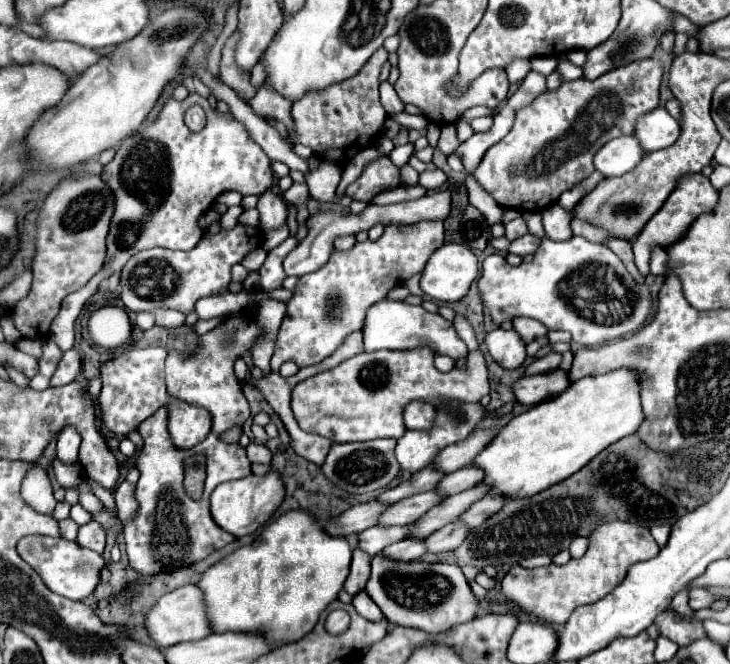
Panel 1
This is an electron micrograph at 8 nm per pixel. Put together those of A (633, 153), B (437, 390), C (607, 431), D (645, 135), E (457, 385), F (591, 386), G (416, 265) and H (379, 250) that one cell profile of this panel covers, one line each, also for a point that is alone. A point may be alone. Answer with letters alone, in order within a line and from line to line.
A
B E
C F
D
G H

